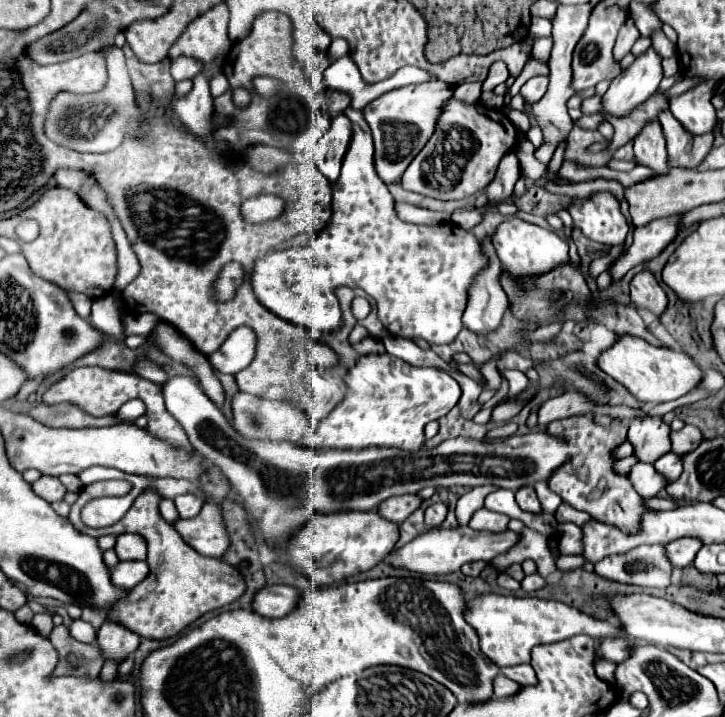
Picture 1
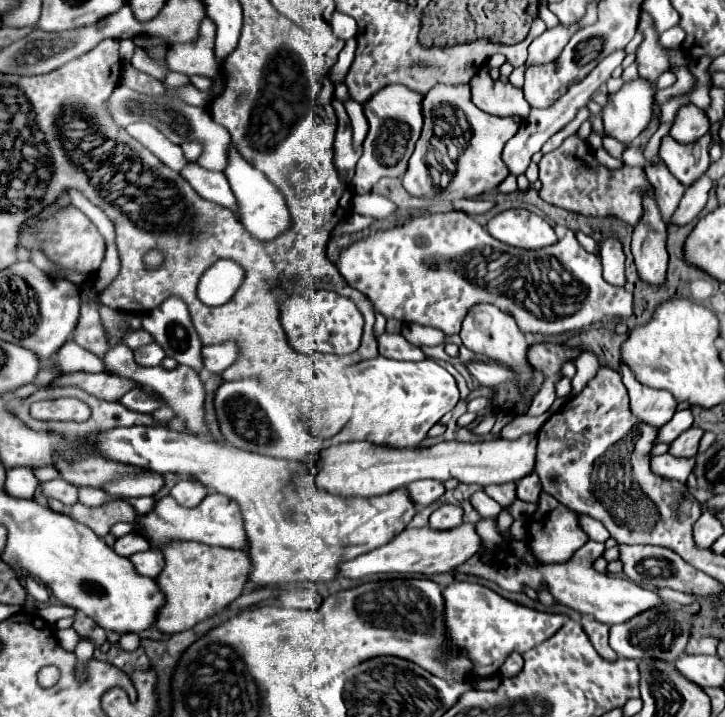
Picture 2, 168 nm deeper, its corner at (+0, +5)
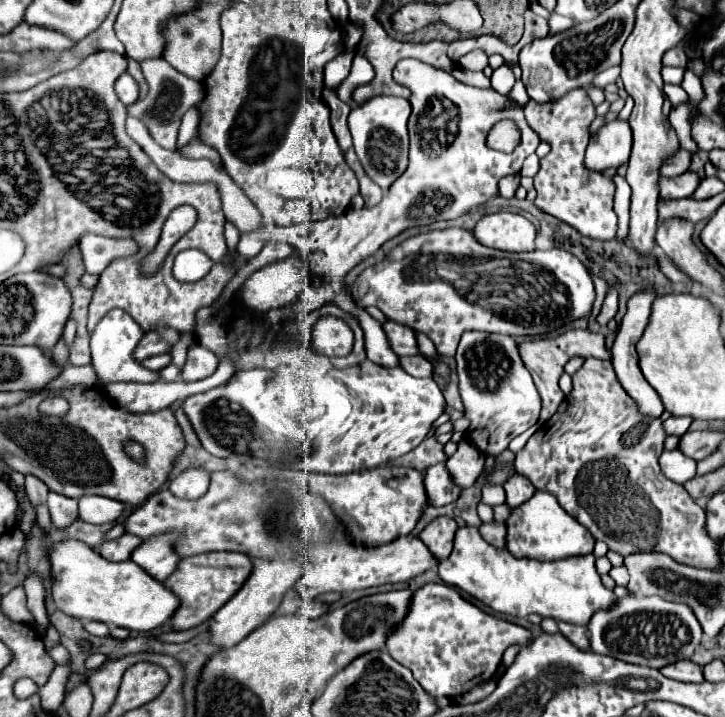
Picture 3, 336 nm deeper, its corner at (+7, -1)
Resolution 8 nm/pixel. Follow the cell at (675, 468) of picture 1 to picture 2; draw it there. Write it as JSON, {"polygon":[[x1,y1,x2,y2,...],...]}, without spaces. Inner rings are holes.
{"polygon":[[690,427,686,433,682,433,678,439,670,443,670,455,674,457,694,457,698,453,698,441,702,437,702,429]]}

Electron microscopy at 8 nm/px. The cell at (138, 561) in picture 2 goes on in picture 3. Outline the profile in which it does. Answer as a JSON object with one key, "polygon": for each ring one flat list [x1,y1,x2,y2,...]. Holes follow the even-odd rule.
{"polygon":[[155,535,147,541,143,541,139,547,135,547,131,561,135,561,139,567,143,567,151,577,165,581,179,565,181,555,175,551,179,535]]}

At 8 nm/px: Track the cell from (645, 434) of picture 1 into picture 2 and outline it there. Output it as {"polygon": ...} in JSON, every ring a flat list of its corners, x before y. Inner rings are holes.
{"polygon":[[622,365,622,381,630,393,630,409,640,421,660,429,670,421,670,417,674,417,676,399,668,391,640,385,626,365]]}

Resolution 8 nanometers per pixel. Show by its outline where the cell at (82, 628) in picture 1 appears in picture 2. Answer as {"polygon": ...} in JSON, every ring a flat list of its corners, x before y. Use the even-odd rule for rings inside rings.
{"polygon":[[80,637,80,641,78,641,78,645,76,645,76,657,80,659,80,661,88,661,88,659,92,659,92,653,94,653,94,641,92,639,88,639,88,637]]}

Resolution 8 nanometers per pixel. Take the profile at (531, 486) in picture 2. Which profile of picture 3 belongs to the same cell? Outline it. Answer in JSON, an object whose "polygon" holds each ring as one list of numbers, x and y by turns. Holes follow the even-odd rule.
{"polygon":[[513,473,511,479,507,479,507,483,503,485,505,493,507,493,507,505,509,507,517,507,525,501,529,501,535,493,535,487,531,485,531,481,519,473]]}

